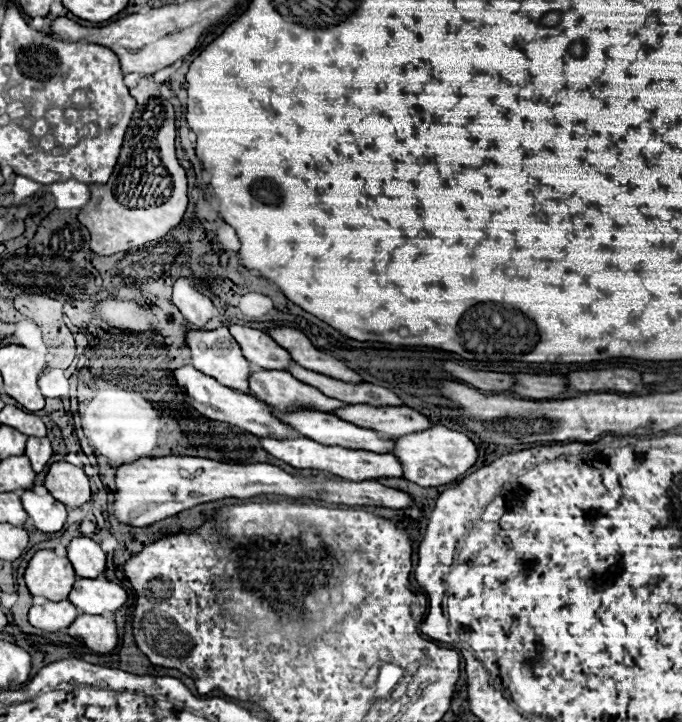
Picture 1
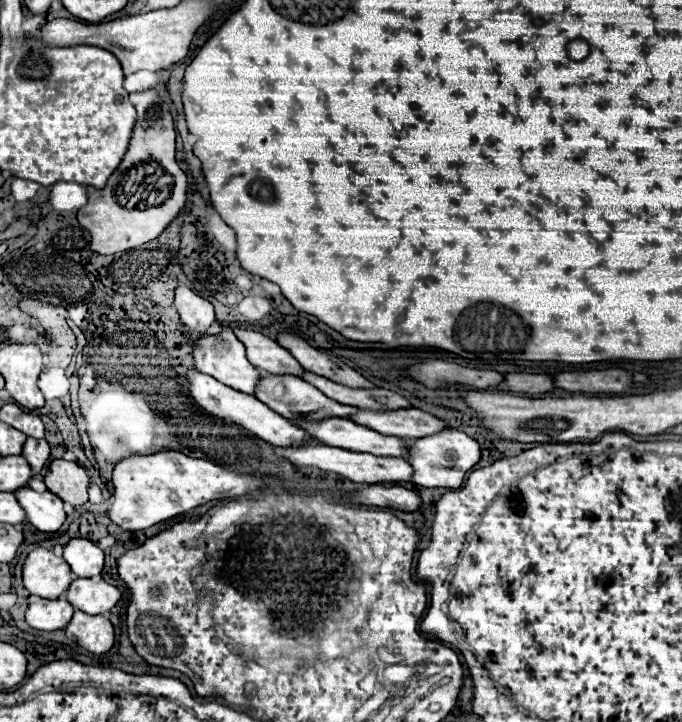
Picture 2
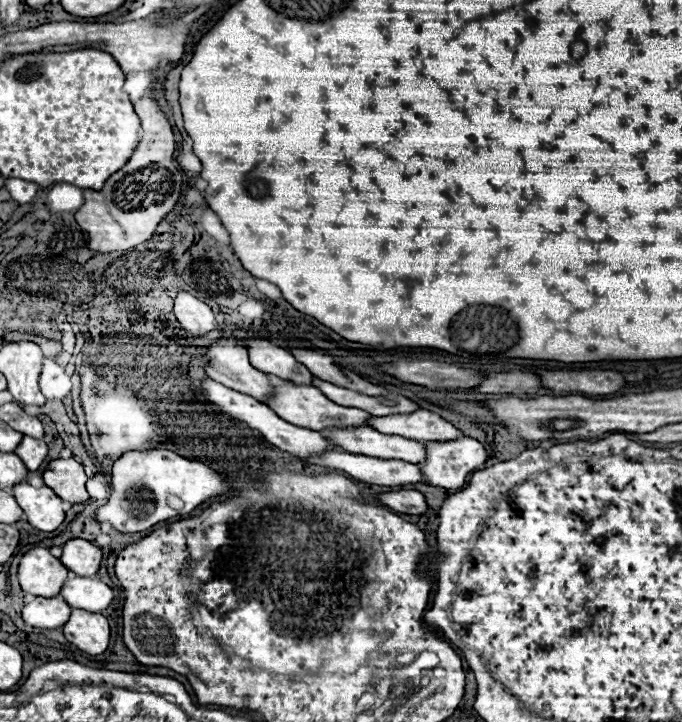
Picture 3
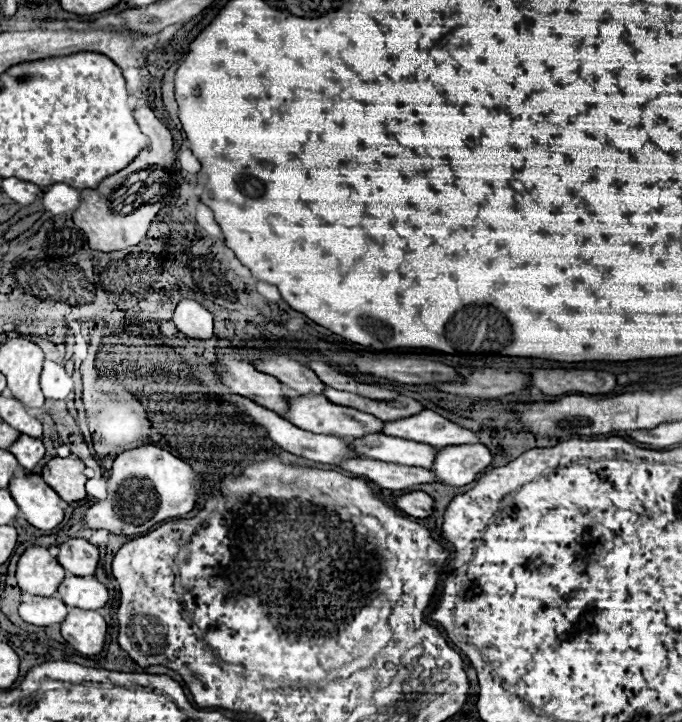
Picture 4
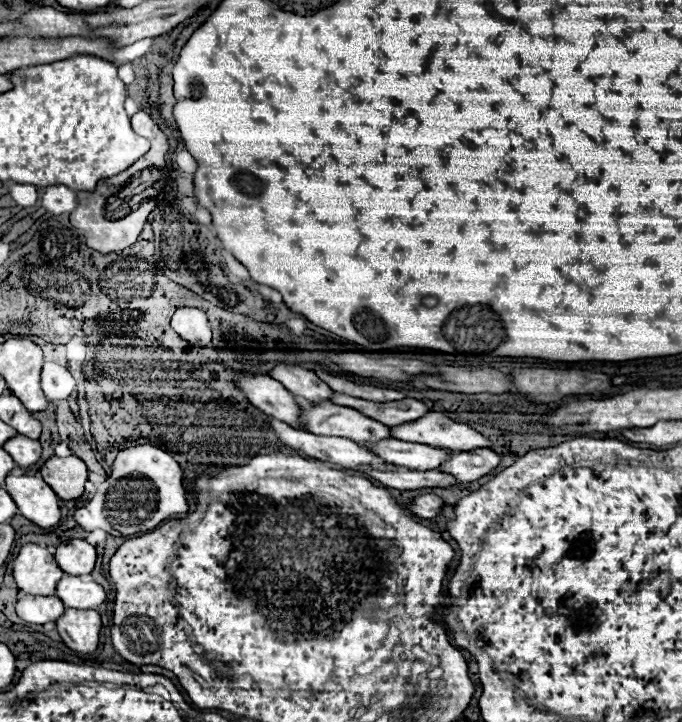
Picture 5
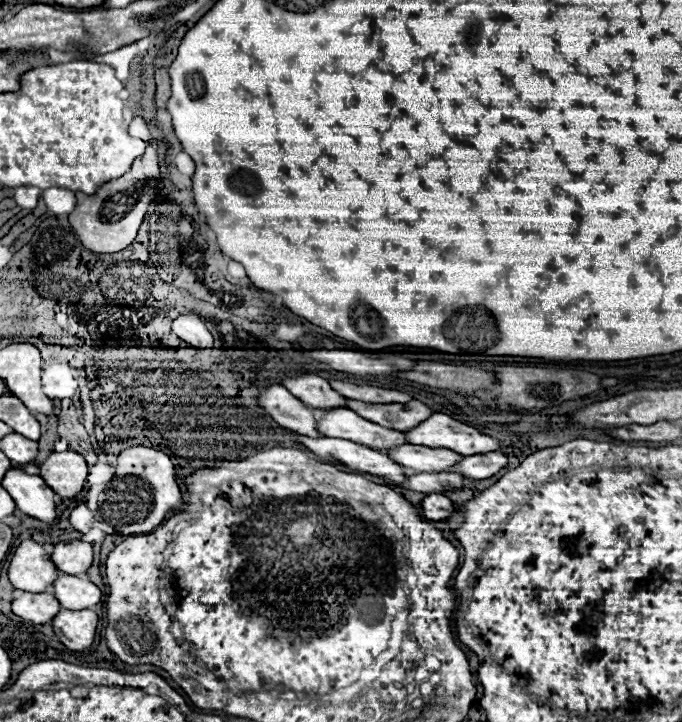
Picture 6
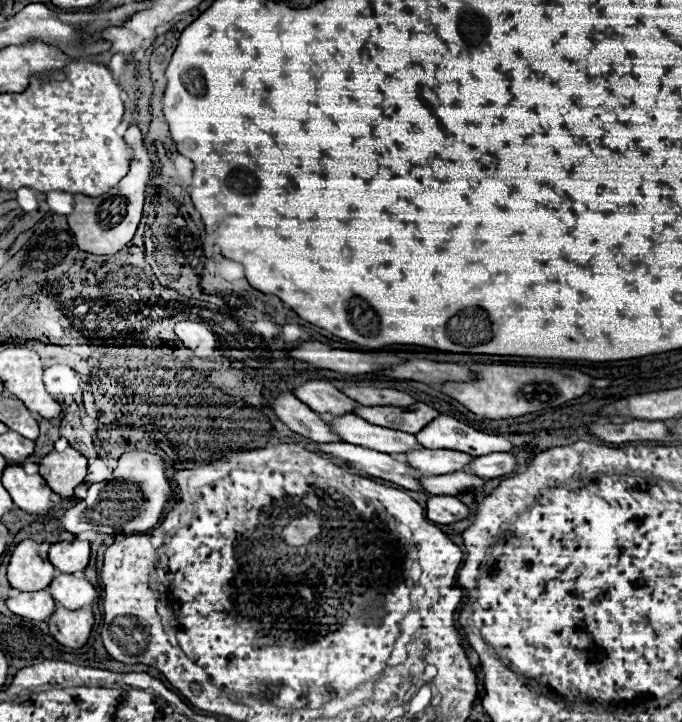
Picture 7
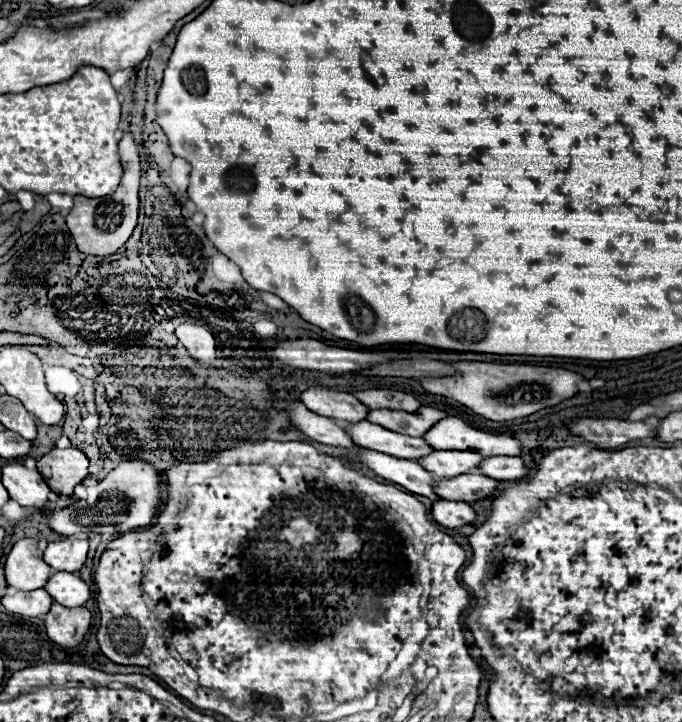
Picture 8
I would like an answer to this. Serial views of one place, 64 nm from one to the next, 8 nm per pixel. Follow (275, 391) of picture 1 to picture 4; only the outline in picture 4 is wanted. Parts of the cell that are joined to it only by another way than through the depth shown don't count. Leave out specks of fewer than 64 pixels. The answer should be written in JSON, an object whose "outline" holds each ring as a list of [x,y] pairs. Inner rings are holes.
{"outline":[[[288,396],[286,400],[288,400],[288,410],[282,414],[282,418],[296,424],[298,428],[304,428],[304,430],[310,430],[310,432],[328,432],[328,434],[346,436],[346,438],[348,436],[360,438],[360,436],[366,436],[366,434],[382,432],[380,420],[374,418],[372,414],[360,412],[356,408],[332,404],[326,396]]]}

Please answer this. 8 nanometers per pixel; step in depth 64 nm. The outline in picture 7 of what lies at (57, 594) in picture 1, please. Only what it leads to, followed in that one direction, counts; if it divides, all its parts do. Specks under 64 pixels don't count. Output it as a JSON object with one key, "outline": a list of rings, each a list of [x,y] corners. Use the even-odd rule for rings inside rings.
{"outline":[[[28,538],[14,548],[8,564],[8,582],[12,588],[20,592],[38,592],[48,588],[54,576],[56,568],[40,554],[40,544]]]}

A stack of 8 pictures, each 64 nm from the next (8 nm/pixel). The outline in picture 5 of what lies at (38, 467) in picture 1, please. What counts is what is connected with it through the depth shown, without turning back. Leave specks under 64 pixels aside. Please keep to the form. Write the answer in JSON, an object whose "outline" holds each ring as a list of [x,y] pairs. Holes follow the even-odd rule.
{"outline":[[[14,436],[12,440],[8,440],[4,446],[2,446],[18,466],[22,468],[28,468],[32,464],[36,464],[42,456],[42,446],[38,440],[28,440],[26,436]]]}

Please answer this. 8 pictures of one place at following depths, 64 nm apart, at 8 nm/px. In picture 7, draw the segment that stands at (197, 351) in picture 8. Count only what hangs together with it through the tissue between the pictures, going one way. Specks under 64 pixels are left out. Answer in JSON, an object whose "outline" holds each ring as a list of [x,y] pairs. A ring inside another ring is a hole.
{"outline":[[[182,320],[174,326],[174,332],[178,340],[194,350],[198,356],[208,358],[214,352],[214,334],[202,324],[202,322],[192,322],[192,320]]]}

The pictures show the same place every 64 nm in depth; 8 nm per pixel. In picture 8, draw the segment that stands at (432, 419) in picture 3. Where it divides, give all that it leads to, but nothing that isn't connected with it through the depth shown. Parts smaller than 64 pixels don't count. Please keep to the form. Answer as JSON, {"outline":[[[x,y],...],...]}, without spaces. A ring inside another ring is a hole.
{"outline":[[[446,416],[444,420],[436,422],[428,434],[424,434],[424,440],[434,450],[468,450],[468,452],[480,452],[482,456],[520,456],[520,442],[512,436],[504,434],[488,434],[482,430],[476,430],[468,426],[464,420]]]}

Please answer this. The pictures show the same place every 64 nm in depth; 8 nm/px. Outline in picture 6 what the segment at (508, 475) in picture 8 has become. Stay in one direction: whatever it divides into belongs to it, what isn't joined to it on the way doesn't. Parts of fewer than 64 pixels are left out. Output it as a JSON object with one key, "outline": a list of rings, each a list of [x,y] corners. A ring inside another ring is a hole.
{"outline":[[[482,452],[472,456],[462,456],[450,470],[468,476],[470,480],[484,480],[494,476],[500,468],[504,468],[508,458],[502,452]]]}

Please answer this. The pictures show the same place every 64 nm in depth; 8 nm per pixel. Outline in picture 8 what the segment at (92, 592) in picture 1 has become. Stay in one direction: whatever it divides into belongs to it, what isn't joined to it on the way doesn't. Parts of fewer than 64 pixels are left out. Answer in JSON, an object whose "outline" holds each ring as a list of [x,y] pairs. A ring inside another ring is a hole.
{"outline":[[[70,572],[52,574],[44,590],[54,598],[54,602],[66,608],[84,606],[92,596],[90,586],[78,574],[70,574]]]}

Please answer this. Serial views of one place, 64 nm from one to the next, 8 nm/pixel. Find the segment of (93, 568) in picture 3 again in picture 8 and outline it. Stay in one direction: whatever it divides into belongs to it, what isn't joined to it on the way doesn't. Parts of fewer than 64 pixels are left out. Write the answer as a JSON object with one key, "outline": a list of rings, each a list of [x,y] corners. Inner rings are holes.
{"outline":[[[66,538],[60,542],[50,542],[44,560],[54,568],[54,570],[64,570],[64,572],[78,572],[88,556],[88,540],[76,540],[76,538]]]}

